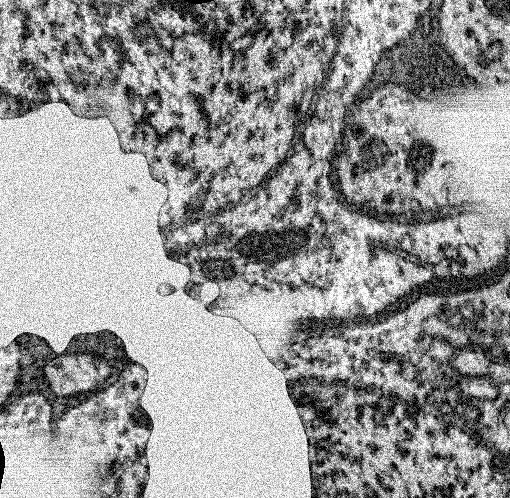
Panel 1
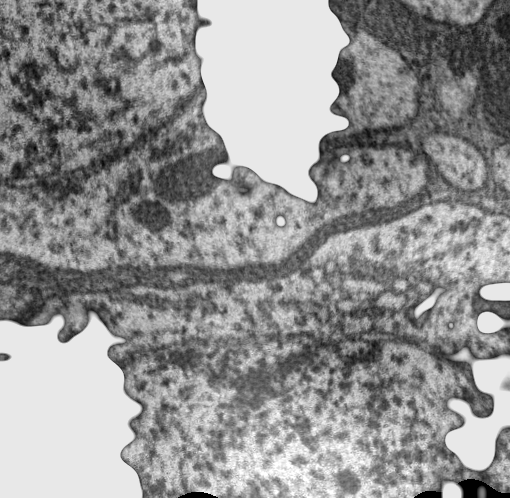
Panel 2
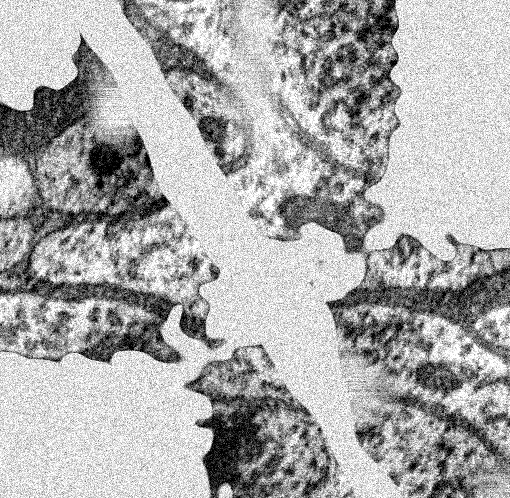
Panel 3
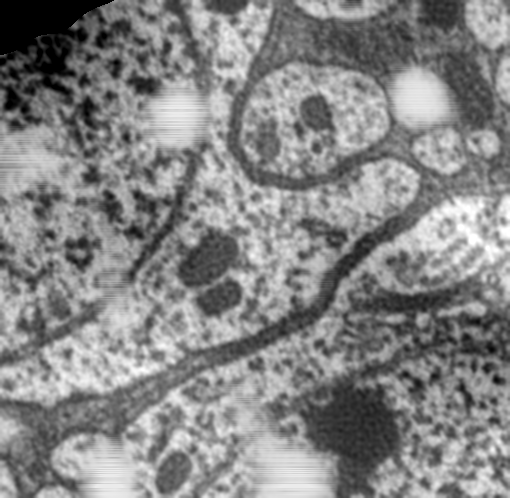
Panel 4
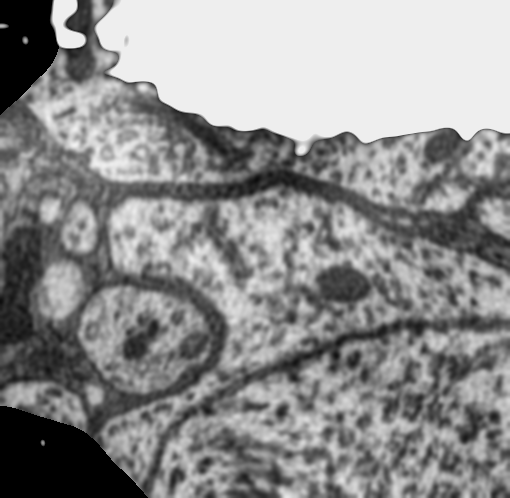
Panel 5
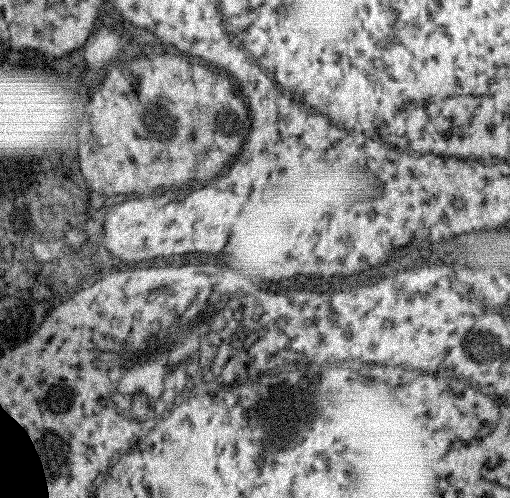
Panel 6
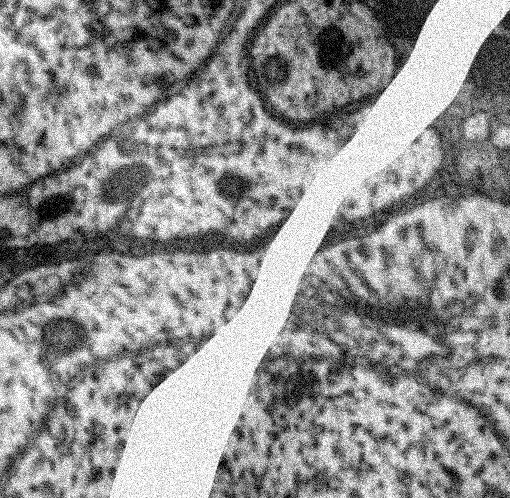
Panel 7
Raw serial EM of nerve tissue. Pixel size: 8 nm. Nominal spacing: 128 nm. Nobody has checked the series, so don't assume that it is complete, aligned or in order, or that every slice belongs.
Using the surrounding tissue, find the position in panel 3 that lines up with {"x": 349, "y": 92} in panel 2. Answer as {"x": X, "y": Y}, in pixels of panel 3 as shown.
{"x": 98, "y": 182}

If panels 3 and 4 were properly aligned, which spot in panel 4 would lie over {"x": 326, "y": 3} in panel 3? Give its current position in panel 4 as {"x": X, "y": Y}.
{"x": 106, "y": 81}

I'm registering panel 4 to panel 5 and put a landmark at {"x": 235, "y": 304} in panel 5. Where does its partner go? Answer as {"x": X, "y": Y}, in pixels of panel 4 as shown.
{"x": 268, "y": 190}

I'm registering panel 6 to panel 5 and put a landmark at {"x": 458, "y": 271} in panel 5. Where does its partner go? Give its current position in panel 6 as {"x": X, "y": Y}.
{"x": 470, "y": 208}

